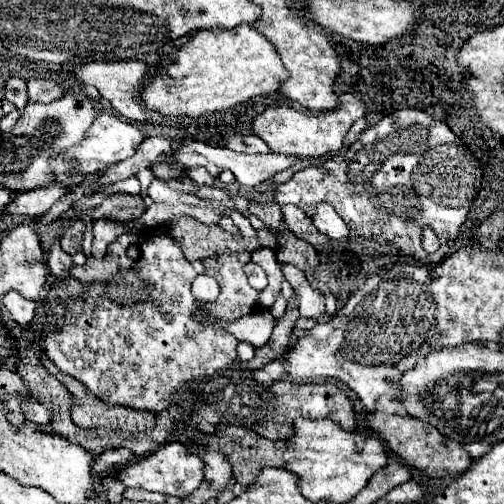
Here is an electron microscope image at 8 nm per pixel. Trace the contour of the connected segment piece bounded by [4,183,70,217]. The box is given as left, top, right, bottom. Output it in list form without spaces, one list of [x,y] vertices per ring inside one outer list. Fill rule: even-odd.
[[[48,183],[44,187],[38,187],[36,191],[24,191],[22,195],[14,197],[14,201],[8,203],[4,209],[6,215],[28,215],[36,217],[46,213],[58,199],[62,199],[70,191],[68,187],[62,187],[58,183]]]

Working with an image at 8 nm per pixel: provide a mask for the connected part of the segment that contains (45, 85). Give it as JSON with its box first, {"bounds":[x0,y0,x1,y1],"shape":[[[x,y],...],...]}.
{"bounds":[28,79,64,103],"shape":[[[40,79],[28,81],[28,101],[52,103],[54,99],[58,99],[62,95],[64,95],[64,89],[60,85],[56,85],[54,81],[40,81]]]}

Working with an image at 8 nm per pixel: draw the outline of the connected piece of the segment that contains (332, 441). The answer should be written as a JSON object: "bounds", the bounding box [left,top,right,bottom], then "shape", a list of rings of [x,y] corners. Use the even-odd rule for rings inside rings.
{"bounds":[284,417,388,503],"shape":[[[298,417],[292,423],[292,435],[286,439],[284,461],[284,469],[298,477],[300,491],[308,501],[318,503],[326,499],[334,503],[346,503],[364,489],[368,479],[378,469],[386,465],[388,457],[382,441],[370,433],[358,435],[344,431],[336,423],[330,423],[330,419],[306,421],[304,417]],[[318,437],[322,439],[318,441]]]}

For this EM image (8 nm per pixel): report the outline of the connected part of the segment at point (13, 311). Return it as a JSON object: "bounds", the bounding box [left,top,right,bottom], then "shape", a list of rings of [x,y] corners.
{"bounds":[2,291,36,325],"shape":[[[16,291],[6,293],[2,299],[2,305],[12,315],[12,319],[20,325],[28,325],[36,315],[36,301],[28,301],[22,295],[18,295]]]}

